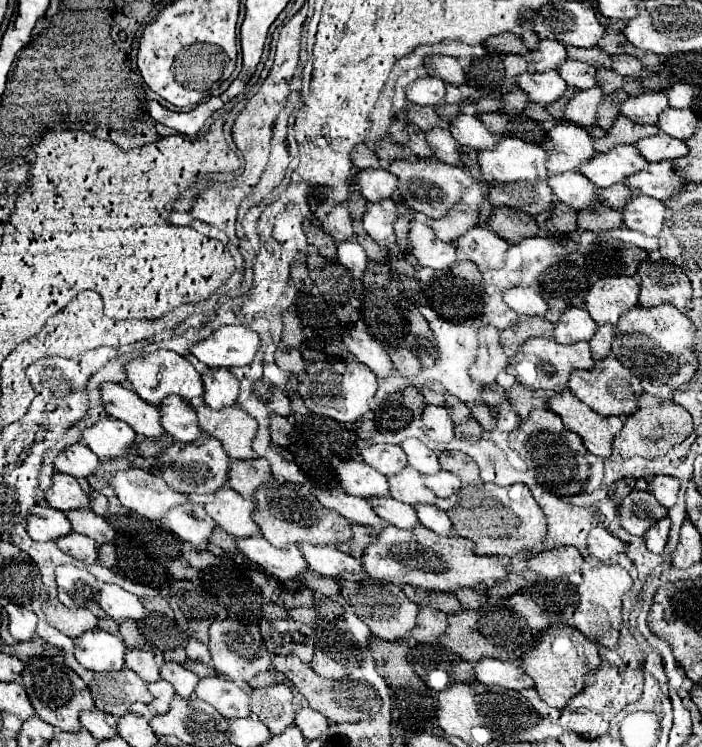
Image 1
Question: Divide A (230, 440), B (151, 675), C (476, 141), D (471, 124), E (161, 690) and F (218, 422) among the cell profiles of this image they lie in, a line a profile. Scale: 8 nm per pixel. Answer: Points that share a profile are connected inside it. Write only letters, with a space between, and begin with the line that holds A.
A F
B
C D
E

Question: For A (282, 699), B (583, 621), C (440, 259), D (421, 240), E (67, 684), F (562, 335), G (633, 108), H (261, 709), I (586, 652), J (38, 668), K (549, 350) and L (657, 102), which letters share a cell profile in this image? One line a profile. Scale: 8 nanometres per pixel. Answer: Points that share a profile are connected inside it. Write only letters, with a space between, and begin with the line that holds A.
A H
B
C D
E J
F
G L
I
K

